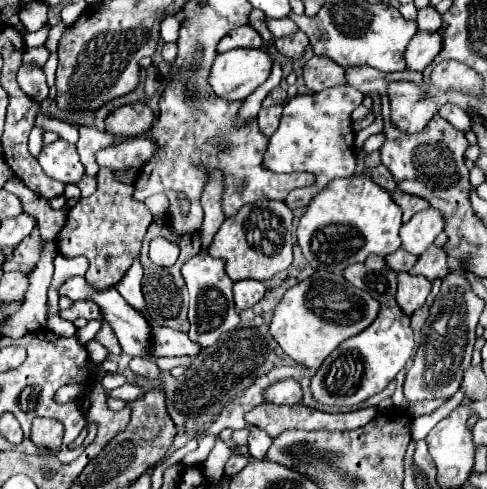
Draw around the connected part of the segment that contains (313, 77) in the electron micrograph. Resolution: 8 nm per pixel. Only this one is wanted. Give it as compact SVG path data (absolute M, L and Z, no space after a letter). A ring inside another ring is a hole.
M312 56L306 64L304 64L304 82L306 86L314 92L330 88L330 86L342 86L346 84L344 78L344 68L336 66L332 60L322 58L322 56Z

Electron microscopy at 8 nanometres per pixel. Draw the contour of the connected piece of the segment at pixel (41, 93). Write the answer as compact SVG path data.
M22 64L18 70L18 86L34 100L44 100L48 96L48 84L46 84L46 76L42 72L42 68L38 68L36 64Z

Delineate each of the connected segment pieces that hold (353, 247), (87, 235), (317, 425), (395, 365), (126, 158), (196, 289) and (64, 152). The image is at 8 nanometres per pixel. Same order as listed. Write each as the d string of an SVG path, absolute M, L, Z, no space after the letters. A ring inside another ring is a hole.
M354 174L350 178L336 178L330 180L324 190L320 190L308 204L306 212L302 214L298 228L296 228L296 238L298 246L308 260L308 264L316 270L328 270L328 272L342 272L346 266L354 262L364 262L368 254L392 254L400 248L400 236L398 230L402 226L402 212L400 208L390 200L390 192L380 188L368 174Z
M100 168L96 180L96 192L68 210L68 220L60 230L56 244L58 252L64 256L86 256L90 260L86 281L94 288L104 290L120 282L132 262L138 258L142 240L148 230L148 208L144 202L134 200L132 186L114 180L112 170Z
M266 402L266 404L260 404L254 410L250 410L244 418L246 418L248 424L262 428L272 438L276 438L280 432L292 430L292 428L298 428L298 430L356 430L356 428L368 424L374 416L376 416L376 408L362 408L362 410L354 410L354 412L346 412L346 414L326 414L326 412L306 408L302 404L278 406L278 404Z
M382 308L378 318L358 336L344 340L318 368L310 380L312 398L328 406L356 406L366 398L382 392L390 380L406 366L414 348L414 332L410 318L398 308ZM330 374L330 390L326 388L326 376Z
M146 136L146 138L134 138L124 144L116 144L110 148L104 148L98 152L98 164L108 166L112 170L122 170L122 168L142 168L150 156L156 152L156 142Z
M206 248L192 256L184 266L182 266L182 276L186 280L186 288L190 292L190 310L188 310L188 320L190 320L190 332L188 336L192 342L200 344L202 348L212 346L224 332L234 330L238 326L238 312L234 308L232 300L232 280L226 274L224 260L212 258Z
M58 138L48 146L42 146L38 162L50 178L60 180L64 184L78 184L78 182L72 182L72 178L84 176L84 166L76 156L76 146L68 144L62 138Z

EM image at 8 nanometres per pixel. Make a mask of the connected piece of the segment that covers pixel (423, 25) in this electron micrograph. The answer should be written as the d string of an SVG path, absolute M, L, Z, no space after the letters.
M428 6L418 12L416 22L418 22L420 32L436 32L442 26L442 16L432 6Z

